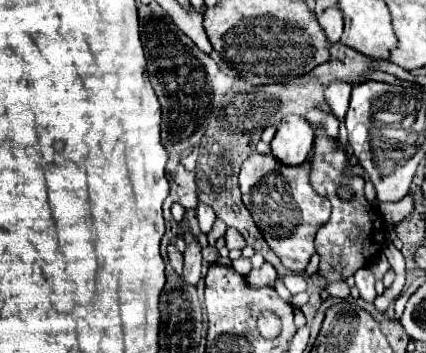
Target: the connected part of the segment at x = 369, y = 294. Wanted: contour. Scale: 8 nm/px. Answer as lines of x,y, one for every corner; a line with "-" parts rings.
359,268
355,272
355,284
359,288
359,294
363,300
367,302
373,302
375,300
375,278
373,278
373,272
369,268

